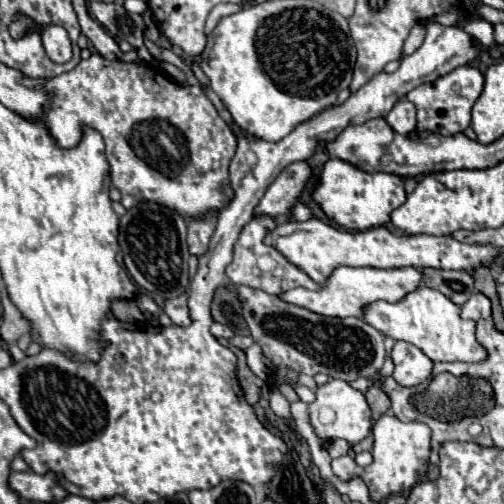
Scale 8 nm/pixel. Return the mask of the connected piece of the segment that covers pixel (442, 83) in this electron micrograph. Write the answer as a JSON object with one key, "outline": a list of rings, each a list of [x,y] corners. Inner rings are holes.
{"outline":[[[459,66],[453,72],[439,76],[435,82],[425,82],[405,94],[417,108],[417,132],[433,132],[439,136],[453,136],[471,124],[471,108],[483,90],[483,74],[471,66]]]}

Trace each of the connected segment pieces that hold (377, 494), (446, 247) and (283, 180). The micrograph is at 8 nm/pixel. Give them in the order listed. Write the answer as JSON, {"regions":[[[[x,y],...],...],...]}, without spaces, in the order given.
{"regions":[[[[387,412],[375,422],[373,436],[375,436],[375,444],[371,450],[373,452],[371,466],[358,466],[354,462],[354,458],[346,455],[335,458],[331,462],[333,474],[339,478],[349,478],[353,474],[359,474],[365,480],[365,484],[369,486],[369,492],[375,500],[383,500],[391,494],[409,492],[421,480],[421,476],[427,472],[427,460],[429,460],[429,452],[431,452],[431,444],[429,444],[431,430],[423,422],[401,422],[397,416]]],[[[311,218],[307,222],[283,222],[267,234],[265,244],[277,248],[287,260],[303,268],[315,282],[323,284],[331,272],[339,266],[371,266],[371,268],[441,268],[441,270],[475,270],[479,266],[491,266],[499,256],[499,248],[489,244],[463,244],[453,236],[403,236],[393,234],[385,226],[349,232],[335,228],[327,222]]],[[[307,160],[289,164],[279,174],[279,178],[275,178],[275,182],[267,188],[265,196],[255,208],[255,214],[267,214],[275,218],[289,212],[297,204],[311,174],[313,174],[313,168],[309,166]]]]}

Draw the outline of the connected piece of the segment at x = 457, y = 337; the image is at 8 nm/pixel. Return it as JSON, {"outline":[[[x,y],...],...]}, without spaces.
{"outline":[[[419,286],[415,292],[407,294],[401,302],[375,302],[365,308],[365,320],[393,340],[407,340],[421,348],[433,362],[481,362],[487,358],[485,346],[475,336],[475,322],[463,320],[459,316],[459,306],[453,304],[441,292],[433,288]]]}

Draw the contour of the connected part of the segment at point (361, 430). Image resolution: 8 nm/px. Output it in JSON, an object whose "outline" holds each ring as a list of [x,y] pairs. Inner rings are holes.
{"outline":[[[329,380],[325,386],[319,386],[315,394],[315,402],[309,406],[309,420],[319,436],[325,436],[329,440],[345,438],[351,444],[359,444],[371,432],[373,420],[363,392],[355,390],[343,380]]]}

